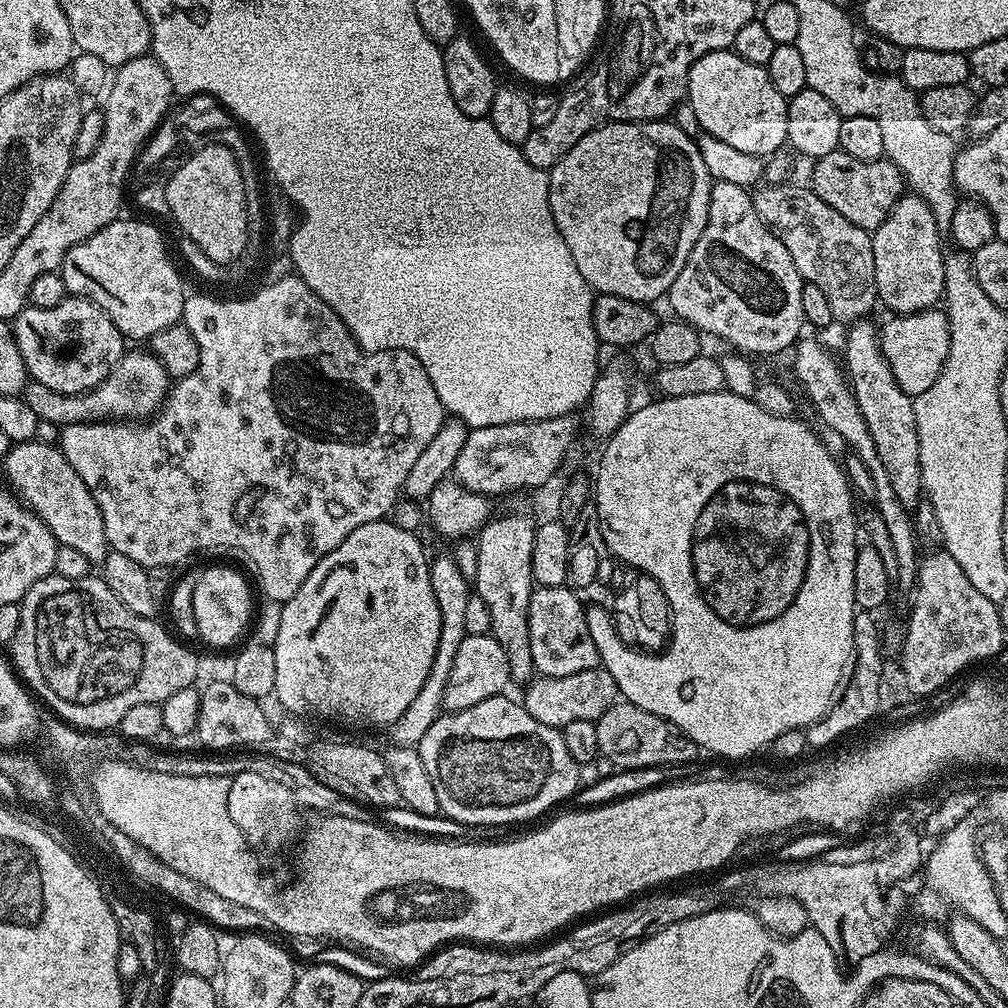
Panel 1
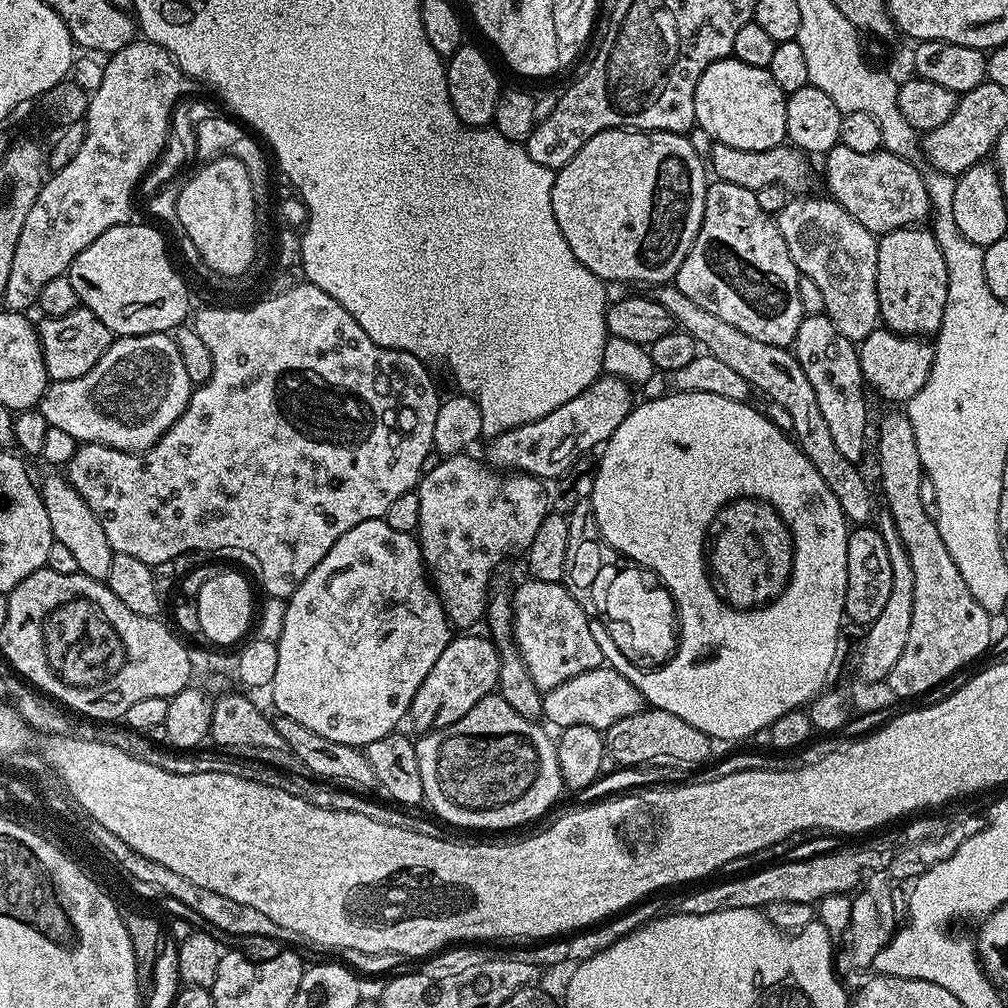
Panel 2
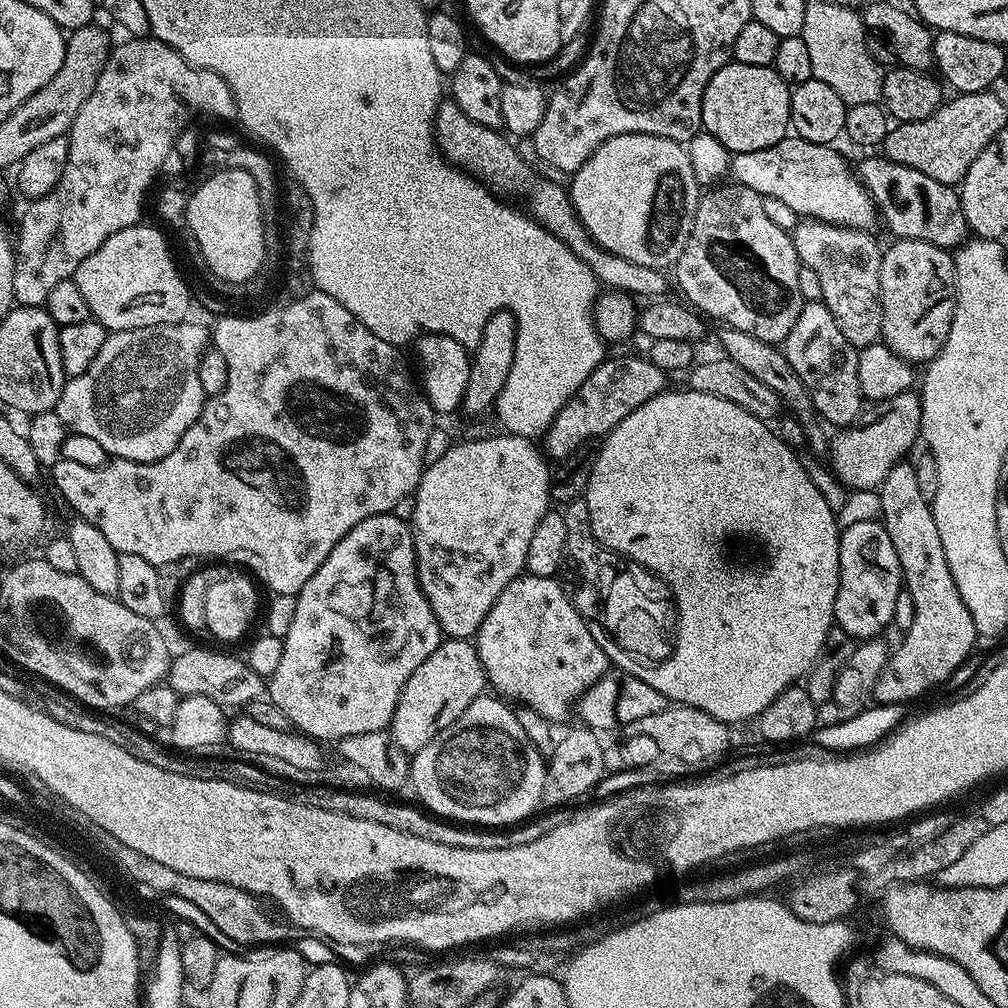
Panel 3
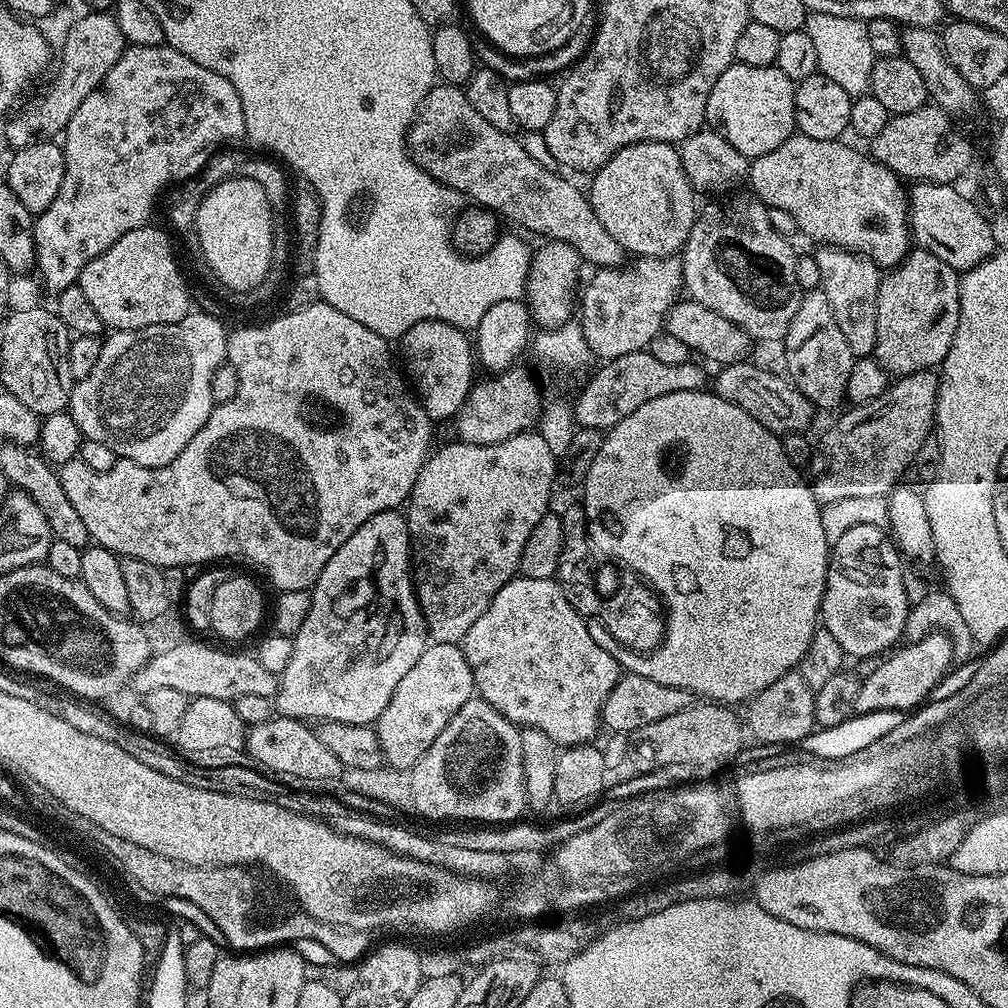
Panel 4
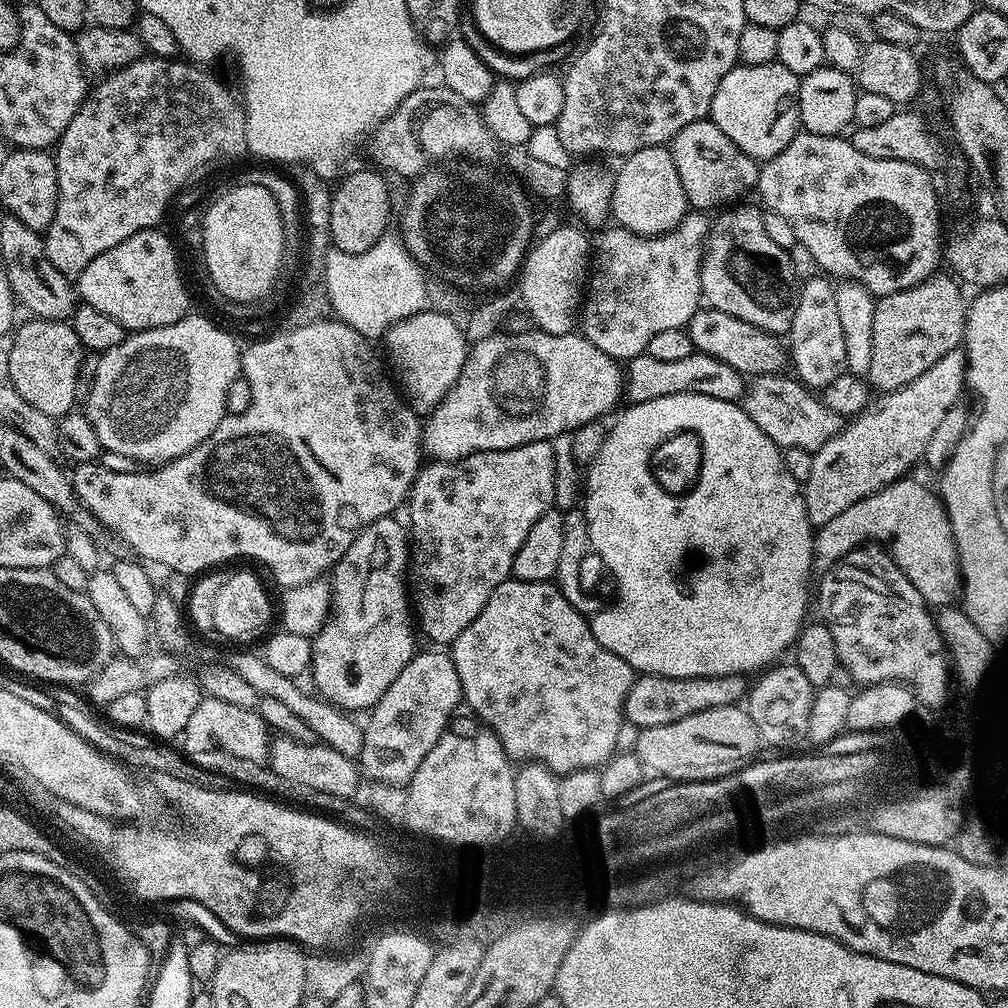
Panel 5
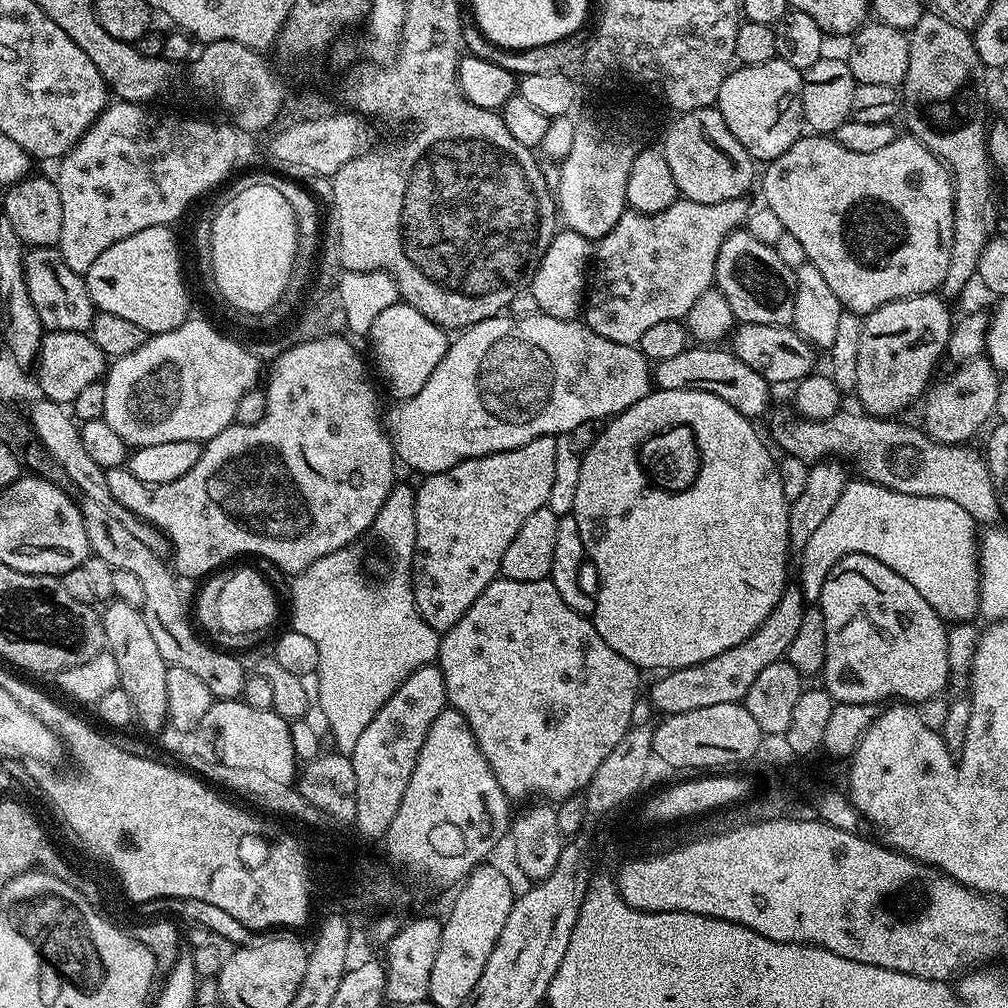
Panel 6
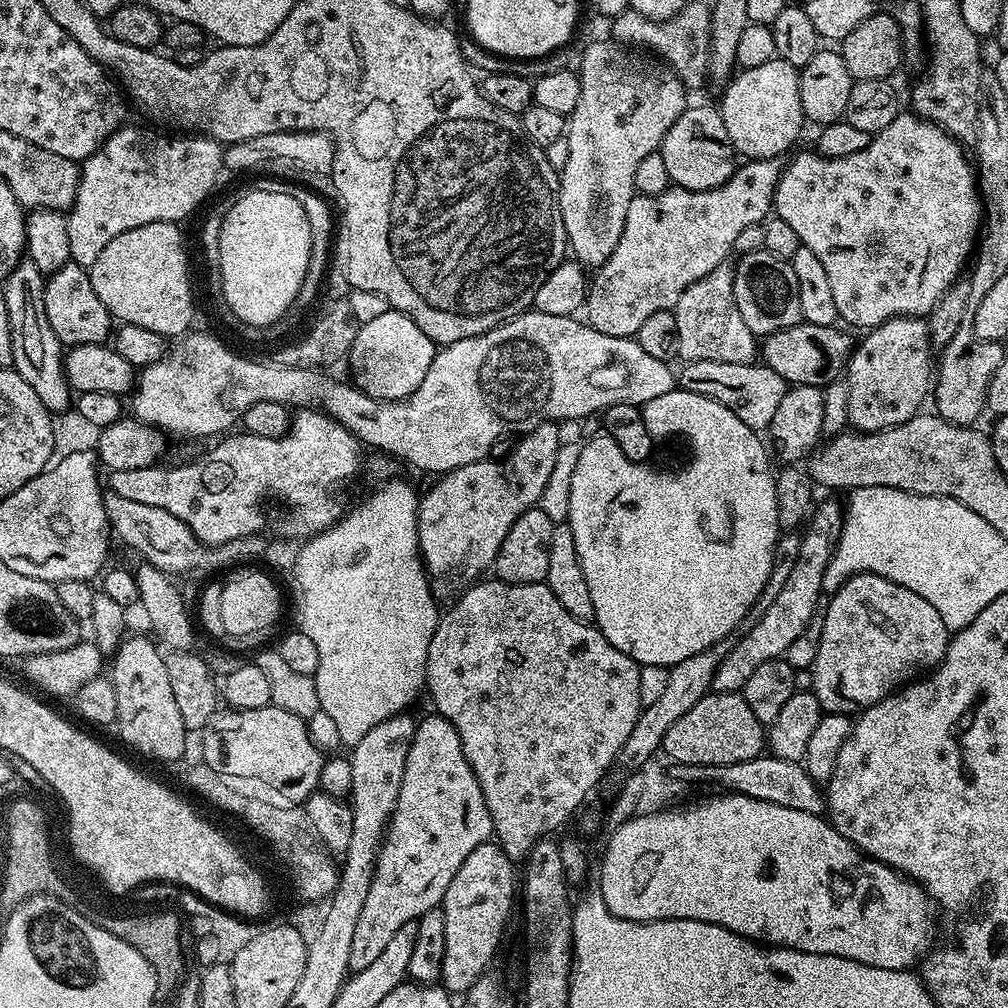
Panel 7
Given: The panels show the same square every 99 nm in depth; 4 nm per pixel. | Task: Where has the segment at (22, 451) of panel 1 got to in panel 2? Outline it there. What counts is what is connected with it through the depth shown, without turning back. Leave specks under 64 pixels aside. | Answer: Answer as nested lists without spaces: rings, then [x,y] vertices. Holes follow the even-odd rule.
[[[63,475],[48,476],[38,484],[40,497],[46,506],[46,514],[50,514],[50,526],[52,527],[52,539],[62,542],[78,558],[78,566],[84,575],[95,580],[107,581],[110,574],[110,562],[112,561],[112,547],[106,542],[106,530],[102,530],[102,522],[86,506],[82,494],[74,490],[74,486]]]

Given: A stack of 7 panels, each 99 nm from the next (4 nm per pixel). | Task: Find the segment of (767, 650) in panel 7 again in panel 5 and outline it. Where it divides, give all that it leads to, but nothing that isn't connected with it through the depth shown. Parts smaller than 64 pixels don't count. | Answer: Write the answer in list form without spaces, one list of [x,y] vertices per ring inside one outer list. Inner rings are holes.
[[[640,674],[633,679],[630,692],[626,694],[624,719],[629,725],[633,724],[633,729],[636,730],[650,726],[670,726],[670,722],[690,718],[690,714],[698,714],[698,710],[734,704],[743,701],[745,696],[744,676],[666,678],[665,676]]]

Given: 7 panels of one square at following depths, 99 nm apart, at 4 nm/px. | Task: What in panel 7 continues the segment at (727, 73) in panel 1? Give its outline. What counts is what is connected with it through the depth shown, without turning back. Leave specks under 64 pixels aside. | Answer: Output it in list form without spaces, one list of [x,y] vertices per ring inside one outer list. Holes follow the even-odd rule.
[[[779,58],[766,62],[766,66],[754,66],[737,71],[727,81],[724,97],[718,102],[722,122],[726,126],[726,134],[735,151],[748,160],[775,160],[783,157],[784,151],[800,136],[806,127],[802,98],[800,97],[800,74],[793,64]]]

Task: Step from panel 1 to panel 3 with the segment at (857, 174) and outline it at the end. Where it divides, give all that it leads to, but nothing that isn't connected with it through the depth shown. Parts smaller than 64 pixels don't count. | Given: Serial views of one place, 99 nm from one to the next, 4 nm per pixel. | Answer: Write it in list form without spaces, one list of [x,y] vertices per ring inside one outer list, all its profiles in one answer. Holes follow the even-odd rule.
[[[879,159],[866,161],[858,168],[858,175],[876,203],[879,219],[893,232],[893,237],[925,240],[945,250],[955,250],[969,239],[970,229],[962,214],[960,194],[953,185],[938,182],[893,160]]]

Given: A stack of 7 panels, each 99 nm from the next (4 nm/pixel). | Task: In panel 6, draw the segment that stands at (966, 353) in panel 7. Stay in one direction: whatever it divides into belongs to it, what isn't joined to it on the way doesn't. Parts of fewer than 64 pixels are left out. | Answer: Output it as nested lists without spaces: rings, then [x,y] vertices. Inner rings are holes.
[[[976,357],[972,360],[963,361],[957,368],[957,372],[952,373],[937,385],[933,385],[931,391],[927,393],[924,406],[924,424],[922,423],[925,435],[940,444],[964,444],[972,437],[990,418],[993,419],[998,400],[998,386],[1000,376],[997,369],[993,367],[987,357]]]

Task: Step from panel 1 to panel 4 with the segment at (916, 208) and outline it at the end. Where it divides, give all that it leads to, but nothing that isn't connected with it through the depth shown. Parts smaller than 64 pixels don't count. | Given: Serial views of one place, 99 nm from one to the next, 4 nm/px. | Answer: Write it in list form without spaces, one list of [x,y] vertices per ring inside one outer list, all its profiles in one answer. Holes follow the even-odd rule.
[[[909,251],[880,281],[874,358],[890,374],[922,372],[943,364],[958,330],[961,277],[933,252],[919,251]]]

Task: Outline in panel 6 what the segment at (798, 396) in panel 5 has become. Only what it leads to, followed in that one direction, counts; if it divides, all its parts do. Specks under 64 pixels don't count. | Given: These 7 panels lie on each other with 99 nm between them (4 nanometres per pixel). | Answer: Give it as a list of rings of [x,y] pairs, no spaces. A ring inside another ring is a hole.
[[[791,407],[784,408],[781,412],[773,411],[772,436],[776,439],[775,447],[781,448],[781,453],[802,458],[809,466],[819,464],[821,460],[839,458],[847,462],[853,469],[860,468],[859,475],[869,480],[872,484],[881,484],[890,490],[898,490],[898,494],[914,494],[915,496],[933,496],[946,498],[958,502],[966,514],[984,526],[992,526],[1001,519],[1000,500],[992,485],[992,475],[988,469],[987,459],[980,456],[971,446],[964,444],[940,444],[925,435],[919,427],[911,428],[908,424],[899,424],[896,418],[881,418],[869,416],[863,411],[847,412],[841,410],[825,420],[806,420],[796,415]]]

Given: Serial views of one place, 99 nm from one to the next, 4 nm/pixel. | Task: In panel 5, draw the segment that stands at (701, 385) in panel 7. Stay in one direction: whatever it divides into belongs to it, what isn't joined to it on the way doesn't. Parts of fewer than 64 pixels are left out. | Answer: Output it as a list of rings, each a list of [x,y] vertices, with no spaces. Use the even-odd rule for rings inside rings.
[[[694,351],[690,358],[681,358],[675,362],[661,362],[659,358],[650,358],[647,354],[636,356],[627,361],[624,391],[628,404],[650,402],[654,398],[666,398],[670,394],[697,392],[719,400],[739,401],[744,395],[746,378],[734,366],[710,358],[710,354]]]

